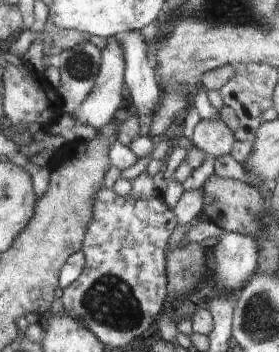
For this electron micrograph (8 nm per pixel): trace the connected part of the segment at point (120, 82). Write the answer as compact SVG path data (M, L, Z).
M115 37L101 50L101 64L88 98L74 112L77 124L89 124L97 129L121 113L124 88L124 52Z

